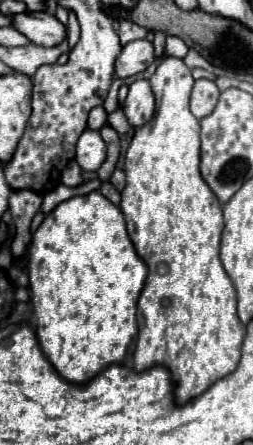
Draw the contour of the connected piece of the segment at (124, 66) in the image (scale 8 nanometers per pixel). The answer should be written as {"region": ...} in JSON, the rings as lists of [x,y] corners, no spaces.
{"region":[[[149,39],[131,41],[123,47],[117,63],[115,63],[115,77],[125,79],[145,71],[155,61],[155,49]]]}

